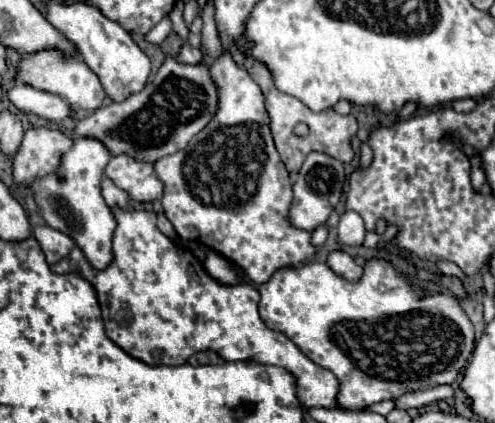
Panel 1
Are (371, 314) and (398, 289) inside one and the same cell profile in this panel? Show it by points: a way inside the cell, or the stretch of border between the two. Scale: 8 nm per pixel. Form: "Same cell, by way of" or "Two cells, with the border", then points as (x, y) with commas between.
Same cell, by way of (388, 307)

